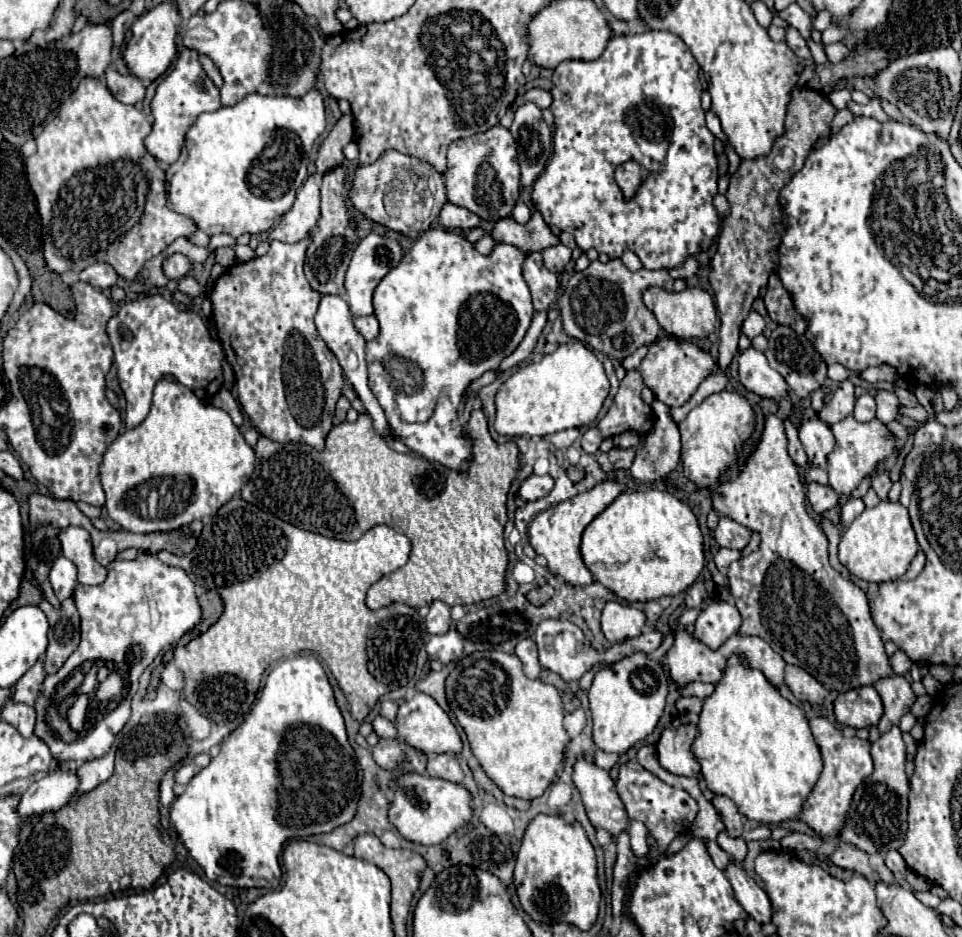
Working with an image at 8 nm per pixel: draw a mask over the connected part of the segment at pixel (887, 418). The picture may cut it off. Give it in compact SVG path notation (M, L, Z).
M879 390L875 400L877 400L877 420L889 424L899 416L899 406L901 404L899 404L899 400L897 400L897 396L893 392Z

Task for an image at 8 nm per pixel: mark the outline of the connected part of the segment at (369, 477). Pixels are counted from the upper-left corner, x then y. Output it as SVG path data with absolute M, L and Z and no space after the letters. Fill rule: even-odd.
M473 410L467 432L473 438L473 464L467 468L469 474L451 472L439 464L429 464L411 454L399 454L391 450L385 440L375 432L371 416L359 414L357 422L341 422L327 436L327 446L323 452L309 448L307 444L293 442L275 442L265 436L257 440L255 456L257 466L249 478L253 490L269 492L241 492L243 500L259 506L265 512L279 516L281 520L317 532L327 538L337 540L359 540L365 530L371 530L377 524L387 524L397 532L403 532L413 542L411 562L407 562L399 572L391 572L375 582L367 592L367 606L371 610L401 602L413 608L429 606L435 600L441 600L449 606L455 604L477 604L481 600L499 596L505 592L505 574L509 566L503 528L507 524L507 492L511 482L519 472L519 450L515 442L497 444L487 426L483 410Z

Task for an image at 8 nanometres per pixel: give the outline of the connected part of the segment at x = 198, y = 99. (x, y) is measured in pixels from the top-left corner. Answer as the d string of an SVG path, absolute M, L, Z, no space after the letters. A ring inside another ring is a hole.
M181 48L177 62L175 62L175 68L159 84L155 98L151 102L151 112L153 112L155 122L153 122L153 130L145 138L145 148L163 166L171 166L179 158L187 128L191 128L191 124L195 124L195 120L203 112L213 112L213 110L219 110L219 108L221 108L219 90L203 72L203 68L197 60L197 52L189 50L189 48Z

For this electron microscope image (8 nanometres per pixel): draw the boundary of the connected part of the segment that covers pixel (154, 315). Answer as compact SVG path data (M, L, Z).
M159 294L141 295L137 300L123 302L119 312L107 322L107 334L115 352L119 384L127 400L127 428L135 428L147 418L153 388L165 374L171 374L183 386L193 390L197 398L217 394L223 384L221 360L225 354L221 344L209 336L203 318L193 310L179 310Z

